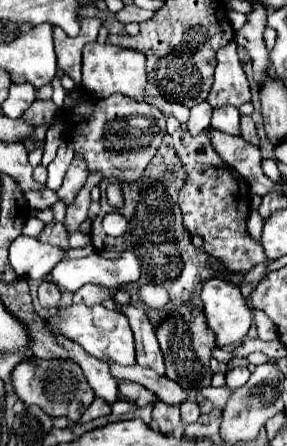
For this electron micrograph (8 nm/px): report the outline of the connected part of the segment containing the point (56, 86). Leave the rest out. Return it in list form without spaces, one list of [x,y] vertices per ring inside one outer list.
[[[56,76],[52,80],[53,85],[53,100],[57,107],[62,108],[64,106],[64,98],[67,95],[67,91],[61,85],[60,77]]]

